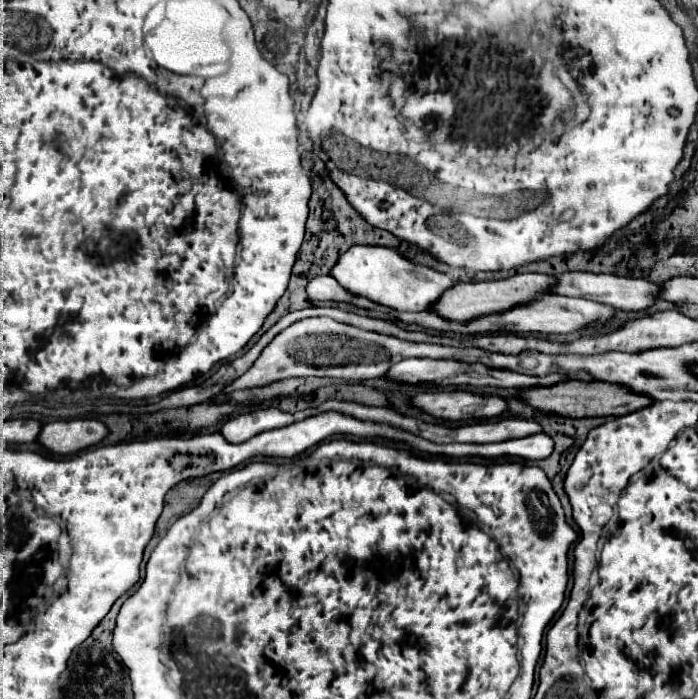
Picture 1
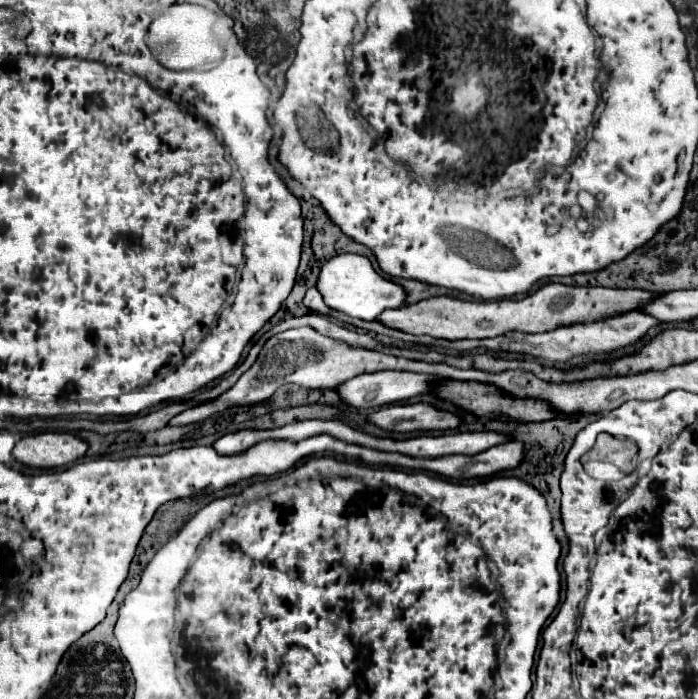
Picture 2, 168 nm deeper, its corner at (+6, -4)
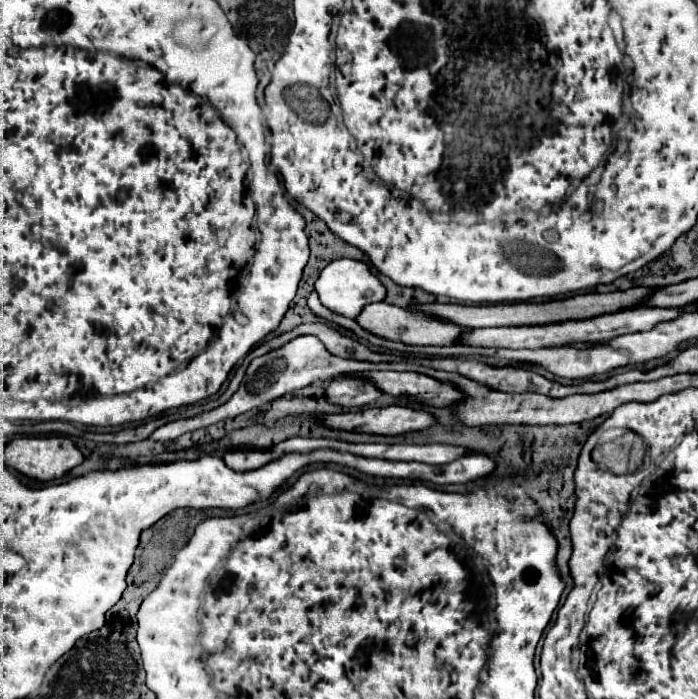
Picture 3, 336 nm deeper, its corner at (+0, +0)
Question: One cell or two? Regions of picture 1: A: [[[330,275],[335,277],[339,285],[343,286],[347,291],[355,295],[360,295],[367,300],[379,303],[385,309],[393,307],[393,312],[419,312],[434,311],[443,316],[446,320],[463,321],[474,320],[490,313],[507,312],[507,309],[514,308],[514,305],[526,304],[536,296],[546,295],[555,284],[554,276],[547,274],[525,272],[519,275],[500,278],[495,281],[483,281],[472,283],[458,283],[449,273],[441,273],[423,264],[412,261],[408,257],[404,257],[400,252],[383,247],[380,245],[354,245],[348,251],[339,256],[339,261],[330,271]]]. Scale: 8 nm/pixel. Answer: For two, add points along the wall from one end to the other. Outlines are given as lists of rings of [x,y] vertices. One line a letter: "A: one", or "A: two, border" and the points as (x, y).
A: two, border (457, 283), (452, 285), (431, 305), (432, 310)

